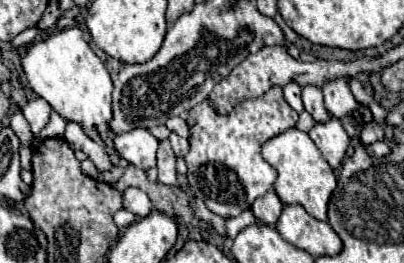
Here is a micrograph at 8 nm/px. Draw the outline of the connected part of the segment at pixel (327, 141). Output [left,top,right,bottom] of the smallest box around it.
[309,118,349,168]

